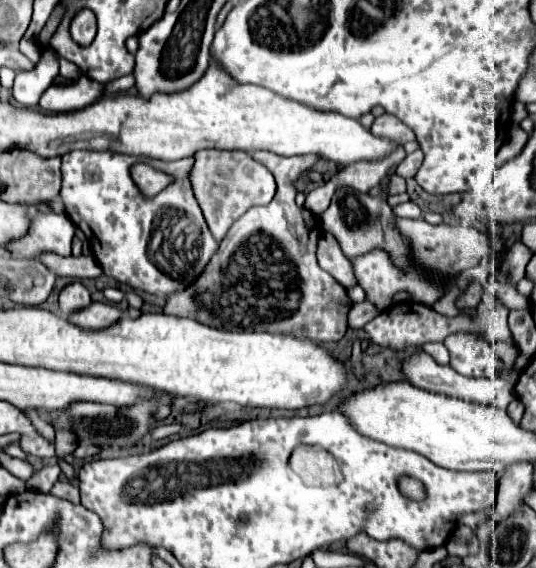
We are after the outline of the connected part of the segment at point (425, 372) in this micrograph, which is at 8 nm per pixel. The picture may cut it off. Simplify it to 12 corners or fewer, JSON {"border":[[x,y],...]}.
{"border":[[428,353],[404,363],[408,381],[432,393],[506,409],[516,397],[502,379],[464,377]]}

